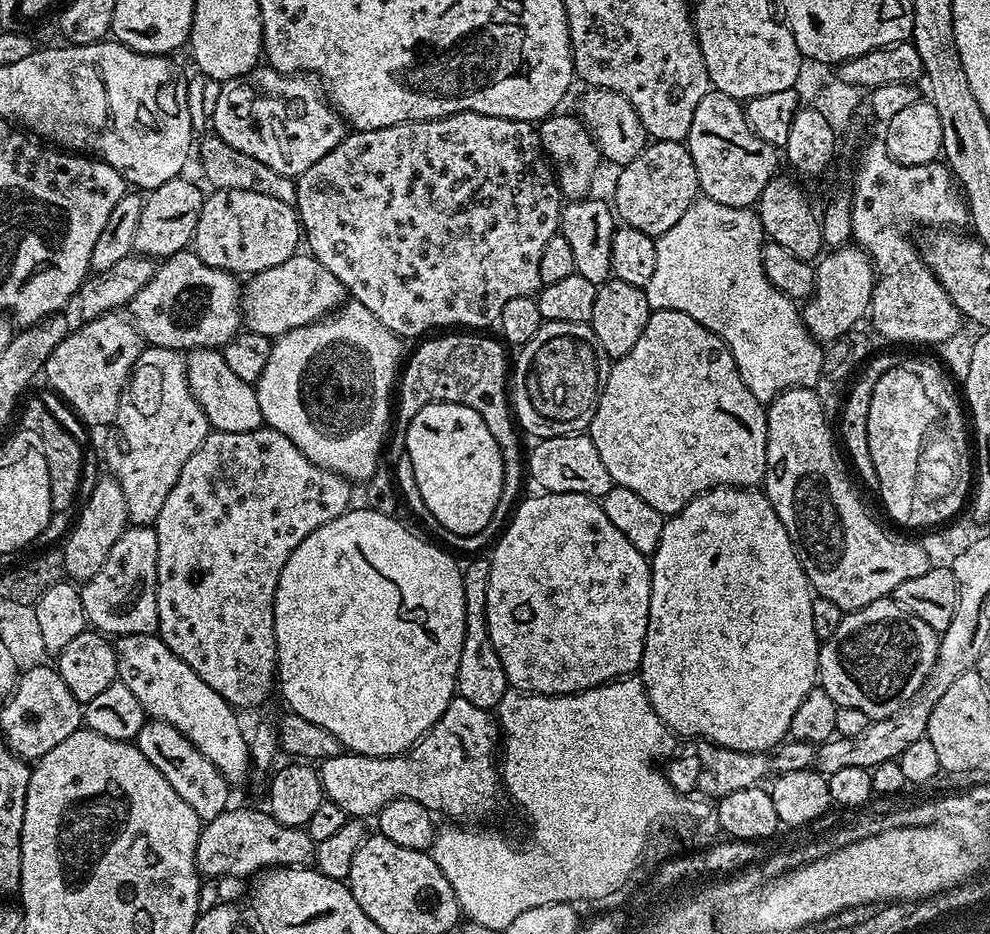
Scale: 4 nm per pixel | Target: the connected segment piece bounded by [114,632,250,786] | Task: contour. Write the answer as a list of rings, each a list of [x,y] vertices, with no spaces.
[[[150,632],[126,634],[115,641],[114,647],[118,680],[138,698],[145,713],[151,719],[170,722],[170,726],[190,738],[190,742],[218,766],[229,785],[242,783],[250,769],[250,753],[246,732],[240,729],[240,720],[236,717],[239,716],[237,709],[210,690],[210,686],[206,686],[206,682],[202,682],[202,678],[198,678],[159,635]]]

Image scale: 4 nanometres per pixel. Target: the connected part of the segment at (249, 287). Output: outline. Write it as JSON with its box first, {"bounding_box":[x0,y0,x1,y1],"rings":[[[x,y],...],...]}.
{"bounding_box":[242,254,346,338],"rings":[[[297,254],[286,258],[286,262],[278,262],[278,266],[270,266],[270,270],[255,273],[249,280],[252,281],[245,283],[242,288],[243,323],[247,331],[257,332],[269,338],[312,324],[315,320],[322,320],[325,316],[335,313],[346,300],[342,282],[338,282],[338,278],[334,278],[334,274],[330,274],[330,270],[326,270],[326,266],[322,266],[322,262],[318,262],[310,254]]]}

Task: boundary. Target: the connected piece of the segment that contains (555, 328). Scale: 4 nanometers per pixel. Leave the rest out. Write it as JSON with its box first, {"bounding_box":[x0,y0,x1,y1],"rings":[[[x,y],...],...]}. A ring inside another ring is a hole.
{"bounding_box":[510,322,602,438],"rings":[[[570,322],[541,323],[536,329],[534,338],[526,342],[514,356],[514,367],[510,372],[510,404],[514,409],[514,420],[521,424],[532,438],[546,436],[570,436],[580,434],[592,422],[596,413],[596,401],[600,398],[602,387],[602,353],[588,324],[571,324]]]}

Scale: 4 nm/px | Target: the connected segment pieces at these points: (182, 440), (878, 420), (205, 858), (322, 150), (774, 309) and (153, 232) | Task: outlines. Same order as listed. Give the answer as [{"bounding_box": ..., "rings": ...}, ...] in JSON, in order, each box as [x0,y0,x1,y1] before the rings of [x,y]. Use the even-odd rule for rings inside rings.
[{"bounding_box":[108,346,210,526],"rings":[[[148,346],[141,351],[120,400],[114,431],[108,444],[108,464],[126,494],[129,521],[136,526],[155,525],[182,466],[210,431],[202,406],[192,397],[185,357],[177,349]]]},{"bounding_box":[870,367,935,526],"rings":[[[899,367],[886,370],[886,374],[878,378],[878,386],[874,386],[874,398],[870,398],[870,458],[874,462],[880,500],[897,526],[903,526],[908,517],[908,496],[912,496],[912,476],[916,476],[916,448],[920,448],[920,432],[924,432],[928,416],[935,412],[915,375],[909,375],[908,371]],[[880,408],[889,408],[896,413],[891,416],[888,412],[880,412]]]},{"bounding_box":[196,807,314,877],"rings":[[[229,807],[227,812],[218,814],[218,818],[207,821],[200,829],[196,847],[196,870],[201,877],[207,876],[252,876],[261,870],[271,870],[277,866],[308,866],[314,860],[314,840],[307,836],[304,828],[282,826],[267,811],[255,812],[252,808]]]},{"bounding_box":[211,66,346,178],"rings":[[[257,66],[244,76],[239,76],[233,80],[225,80],[219,85],[220,93],[217,94],[216,105],[212,108],[211,131],[220,136],[222,142],[230,142],[230,146],[234,146],[234,150],[242,150],[242,154],[250,154],[250,158],[258,158],[258,162],[266,162],[266,166],[270,166],[270,170],[278,170],[278,174],[298,178],[306,170],[310,170],[310,166],[314,166],[314,162],[318,162],[318,158],[326,158],[326,154],[330,154],[330,150],[334,150],[334,146],[338,146],[346,135],[346,125],[340,119],[340,113],[332,107],[331,103],[326,99],[325,93],[321,89],[320,92],[316,89],[315,83],[317,84],[317,81],[307,75],[276,72],[267,66]]]},{"bounding_box":[646,198,824,406],"rings":[[[697,198],[688,207],[686,214],[682,214],[682,218],[678,218],[678,222],[674,222],[674,226],[670,226],[670,230],[666,230],[666,234],[662,234],[656,240],[658,262],[654,265],[654,278],[650,278],[646,291],[648,293],[649,309],[659,310],[665,308],[666,310],[678,310],[682,314],[690,314],[690,318],[694,318],[694,322],[698,322],[702,326],[706,326],[706,330],[718,334],[718,338],[722,338],[722,342],[730,350],[730,354],[738,366],[738,374],[742,378],[742,382],[746,382],[746,390],[750,390],[750,394],[754,394],[754,398],[758,398],[760,404],[767,406],[771,404],[772,399],[778,393],[784,392],[788,388],[815,389],[817,387],[821,378],[820,371],[824,361],[824,348],[821,341],[814,339],[808,333],[808,327],[804,325],[804,318],[797,301],[792,300],[786,294],[776,289],[767,278],[766,270],[763,269],[765,243],[764,227],[759,215],[752,208],[722,206],[722,202],[714,202],[707,198]]]},{"bounding_box":[134,179,206,258],"rings":[[[184,179],[171,180],[147,193],[138,230],[134,230],[134,249],[139,255],[167,258],[185,251],[193,243],[206,192]]]}]

